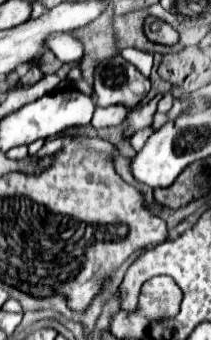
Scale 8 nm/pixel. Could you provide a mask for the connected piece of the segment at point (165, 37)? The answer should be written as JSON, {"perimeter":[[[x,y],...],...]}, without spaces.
{"perimeter":[[[150,16],[150,18],[146,20],[146,24],[144,24],[144,32],[146,32],[148,40],[152,40],[152,42],[160,42],[160,44],[176,44],[176,42],[178,42],[178,34],[176,34],[174,28],[170,28],[168,24],[160,22],[160,30],[154,32],[154,30],[150,30],[152,22],[154,22],[154,18]]]}

